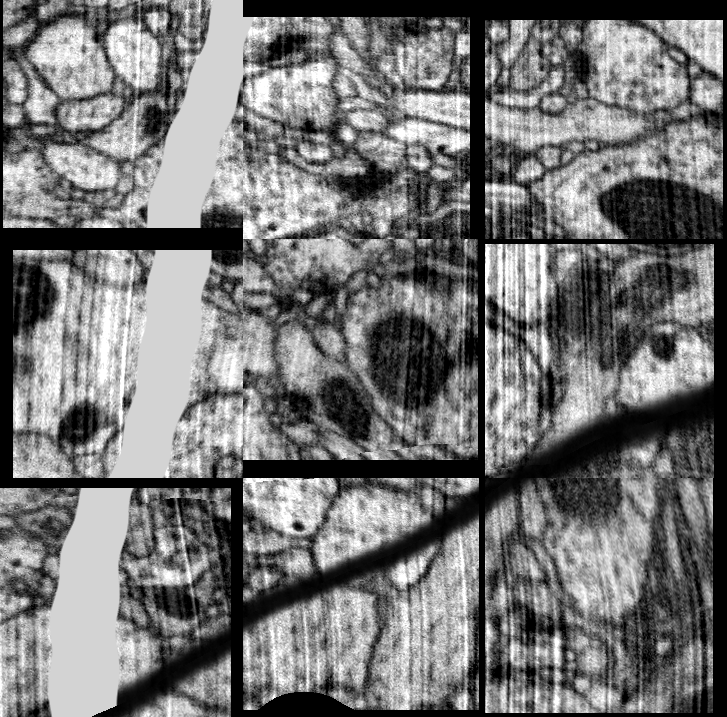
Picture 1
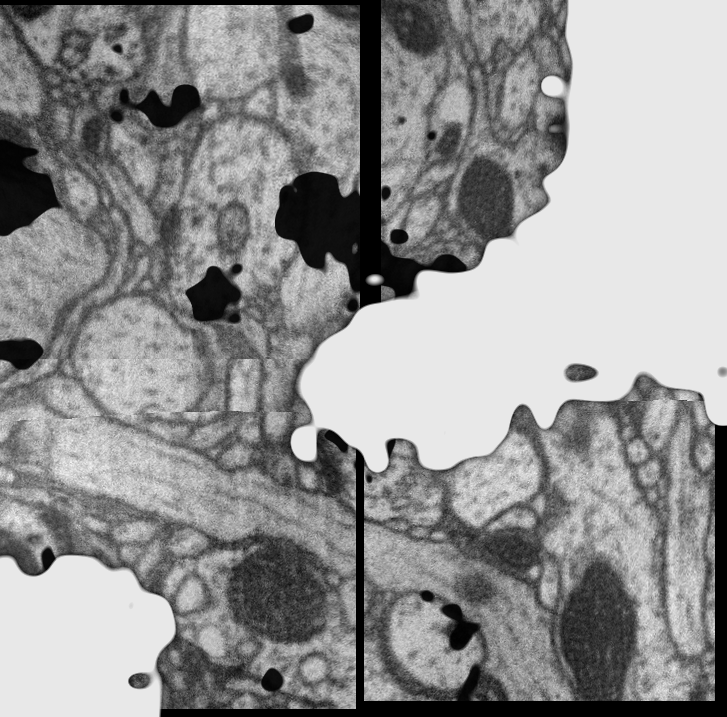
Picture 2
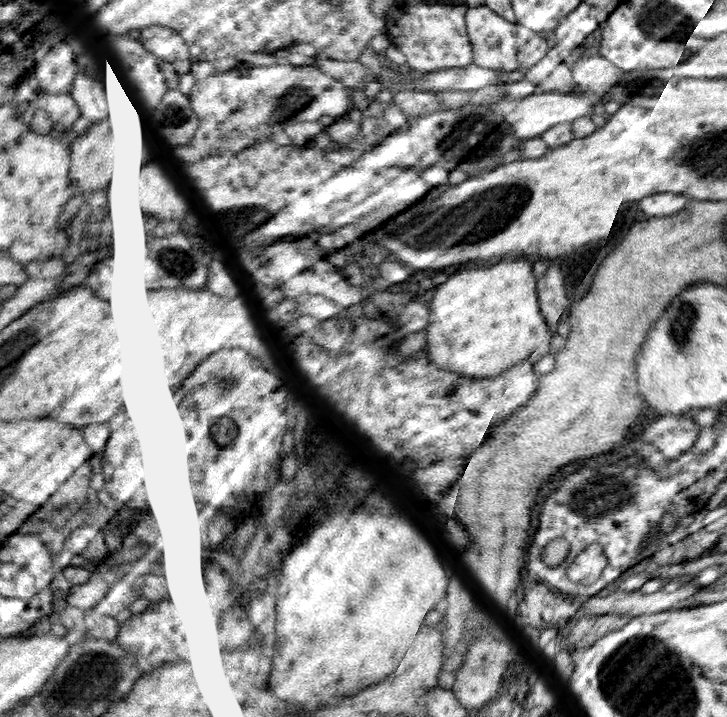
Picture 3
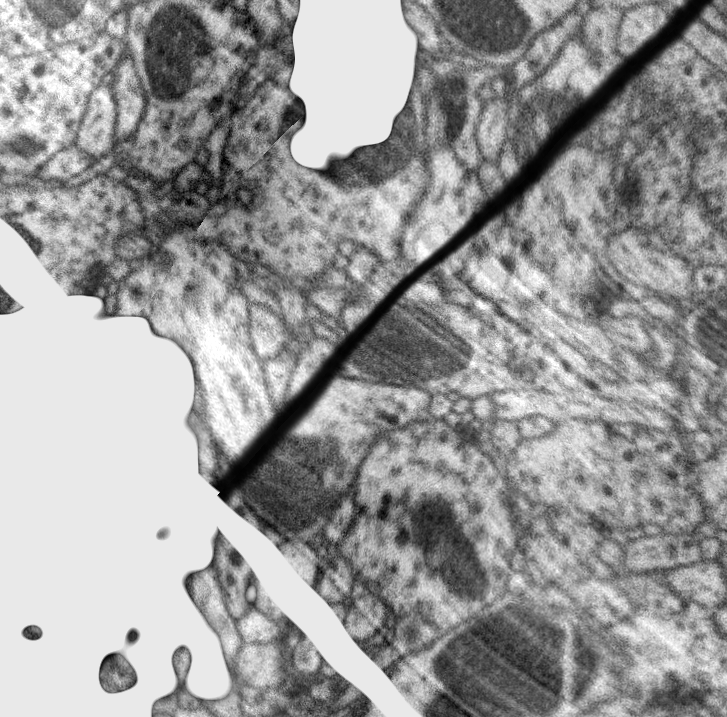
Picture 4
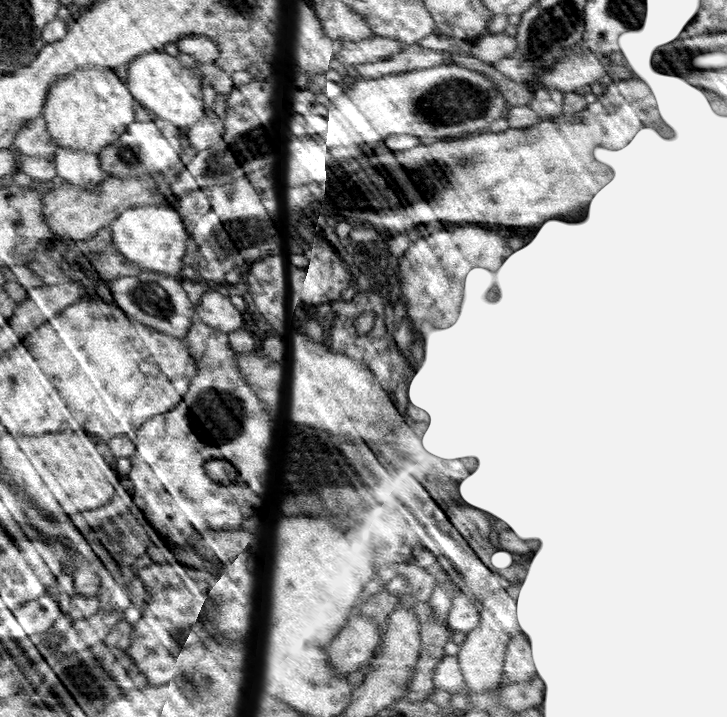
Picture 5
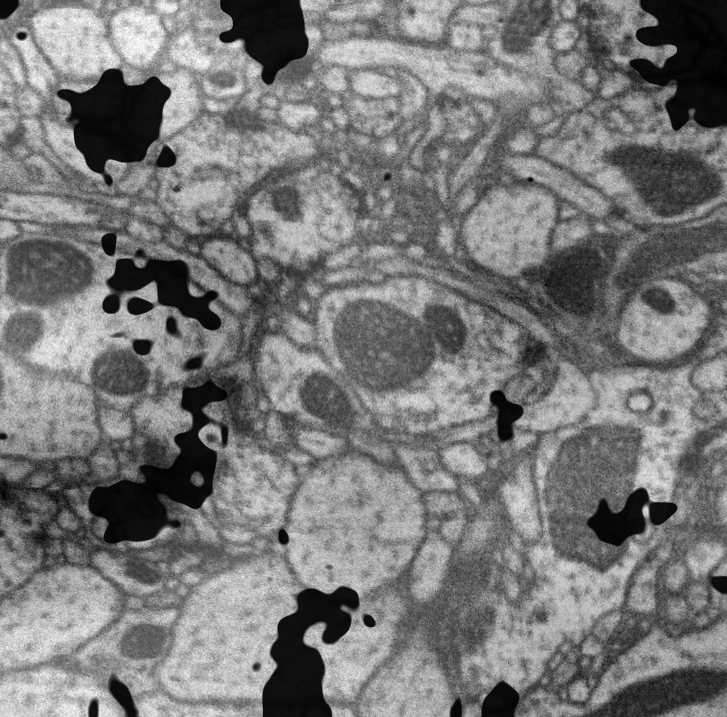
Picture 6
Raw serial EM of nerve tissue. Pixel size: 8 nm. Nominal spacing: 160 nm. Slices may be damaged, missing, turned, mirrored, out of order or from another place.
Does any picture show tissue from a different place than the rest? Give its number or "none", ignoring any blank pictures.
4

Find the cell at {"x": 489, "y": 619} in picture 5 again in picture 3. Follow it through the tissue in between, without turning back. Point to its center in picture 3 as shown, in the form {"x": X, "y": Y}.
{"x": 538, "y": 608}

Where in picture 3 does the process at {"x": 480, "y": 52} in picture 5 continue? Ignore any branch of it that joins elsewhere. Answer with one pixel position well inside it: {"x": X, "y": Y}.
{"x": 551, "y": 76}

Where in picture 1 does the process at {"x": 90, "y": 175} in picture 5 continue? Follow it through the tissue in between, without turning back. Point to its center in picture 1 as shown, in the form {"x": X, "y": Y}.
{"x": 42, "y": 106}

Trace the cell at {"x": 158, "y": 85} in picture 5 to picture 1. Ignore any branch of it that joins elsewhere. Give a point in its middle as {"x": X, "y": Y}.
{"x": 137, "y": 56}

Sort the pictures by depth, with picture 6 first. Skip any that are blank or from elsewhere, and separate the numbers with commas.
6, 1, 2, 3, 5

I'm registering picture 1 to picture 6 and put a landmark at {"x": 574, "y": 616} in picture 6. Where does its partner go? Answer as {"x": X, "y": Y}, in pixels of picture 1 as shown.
{"x": 599, "y": 612}

